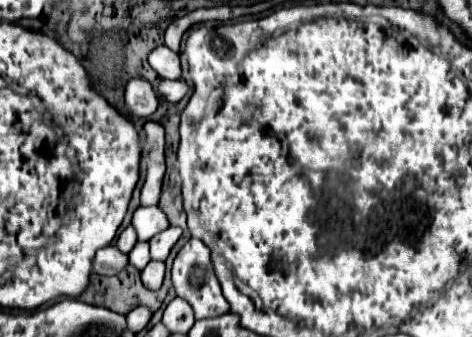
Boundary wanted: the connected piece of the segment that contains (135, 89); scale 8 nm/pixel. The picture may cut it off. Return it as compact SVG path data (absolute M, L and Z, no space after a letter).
M132 79L126 87L126 105L130 115L148 117L158 109L158 95L146 79Z

